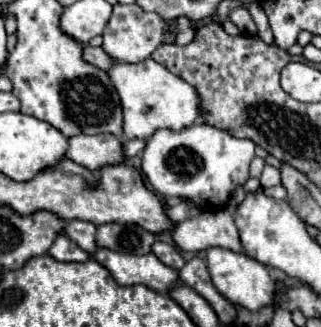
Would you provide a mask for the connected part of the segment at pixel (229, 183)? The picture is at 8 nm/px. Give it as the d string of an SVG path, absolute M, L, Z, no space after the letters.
M194 122L180 132L162 128L146 140L142 172L152 188L164 196L182 196L184 200L192 200L200 210L220 210L226 206L230 192L248 180L254 148L252 140L234 138L204 122Z

